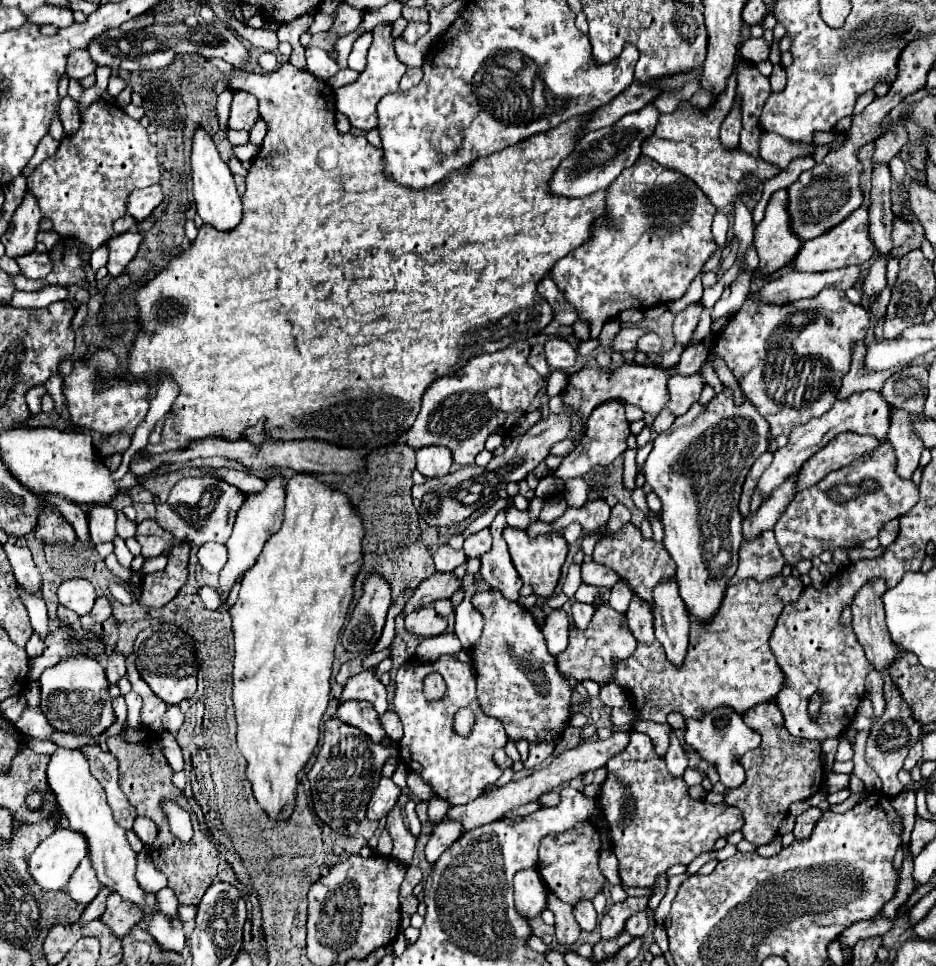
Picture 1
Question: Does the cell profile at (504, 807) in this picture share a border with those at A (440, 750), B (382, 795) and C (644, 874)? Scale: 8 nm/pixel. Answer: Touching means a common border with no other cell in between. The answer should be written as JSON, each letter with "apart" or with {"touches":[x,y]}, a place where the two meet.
{"A":{"touches":[469,801]},"B":"apart","C":{"touches":[619,751]}}

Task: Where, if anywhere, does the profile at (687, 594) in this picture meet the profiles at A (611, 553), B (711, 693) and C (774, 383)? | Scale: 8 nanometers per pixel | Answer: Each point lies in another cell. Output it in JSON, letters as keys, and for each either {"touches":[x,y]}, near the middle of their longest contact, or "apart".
{"A":{"touches":[671,558]},"B":{"touches":[713,614]},"C":{"touches":[759,413]}}

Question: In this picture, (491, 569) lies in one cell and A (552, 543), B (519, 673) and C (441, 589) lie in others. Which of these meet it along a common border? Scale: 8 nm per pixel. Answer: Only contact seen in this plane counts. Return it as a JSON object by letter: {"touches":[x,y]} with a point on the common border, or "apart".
{"A":{"touches":[510,556]},"B":{"touches":[503,595]},"C":"apart"}

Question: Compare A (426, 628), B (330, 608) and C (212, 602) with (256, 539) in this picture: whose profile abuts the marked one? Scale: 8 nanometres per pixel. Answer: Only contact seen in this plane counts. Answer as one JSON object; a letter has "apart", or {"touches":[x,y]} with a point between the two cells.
{"A":"apart","B":{"touches":[272,533]},"C":{"touches":[219,594]}}

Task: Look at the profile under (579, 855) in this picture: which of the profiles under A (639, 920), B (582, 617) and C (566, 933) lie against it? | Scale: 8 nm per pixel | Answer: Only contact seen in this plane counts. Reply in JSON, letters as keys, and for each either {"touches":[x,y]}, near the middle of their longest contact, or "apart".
{"A":"apart","B":"apart","C":{"touches":[559,898]}}

